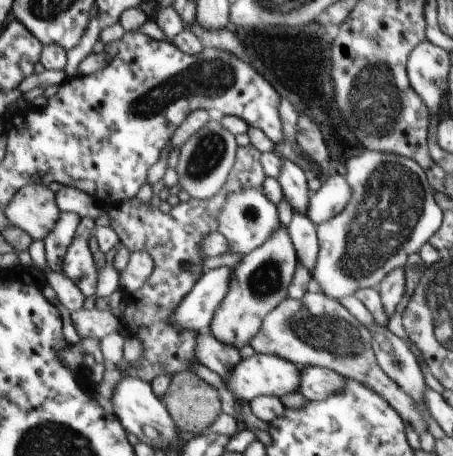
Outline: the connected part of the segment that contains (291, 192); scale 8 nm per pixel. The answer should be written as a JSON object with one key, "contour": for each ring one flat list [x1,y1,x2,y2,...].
{"contour":[[283,159,283,166,279,177,276,178,283,189,284,197,286,201,290,203,294,211,307,215,307,209,309,208,310,191,306,181,306,172,293,161]]}

